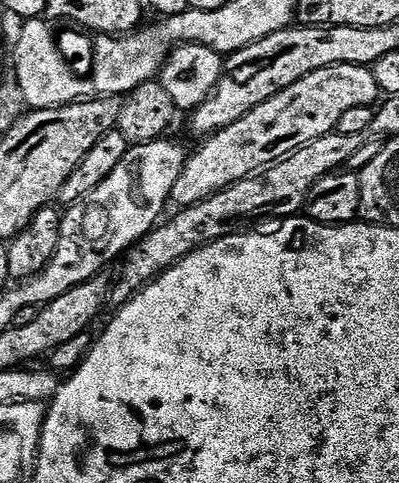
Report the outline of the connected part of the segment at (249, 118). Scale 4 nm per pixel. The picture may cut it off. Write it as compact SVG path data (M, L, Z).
M367 65L323 67L299 79L299 83L291 83L291 87L247 111L239 123L231 123L231 127L204 138L201 146L186 156L183 171L175 179L172 204L194 205L223 191L223 187L231 187L231 183L239 183L239 179L252 177L266 165L273 165L307 143L334 132L345 111L376 106L381 96L372 68Z

